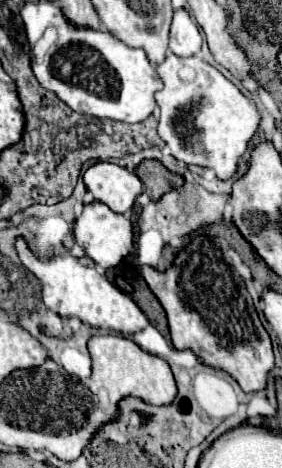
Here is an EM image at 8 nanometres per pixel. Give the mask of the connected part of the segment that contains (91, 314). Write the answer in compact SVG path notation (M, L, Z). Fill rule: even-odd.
M24 237L16 239L16 251L22 261L22 265L32 271L40 285L42 285L42 299L46 307L58 315L78 317L80 321L88 323L90 327L102 327L112 329L124 335L132 335L148 325L146 315L140 311L140 307L128 297L126 293L118 291L104 275L100 275L96 269L84 267L66 247L60 247L60 253L50 259L38 259L34 251L28 247Z

